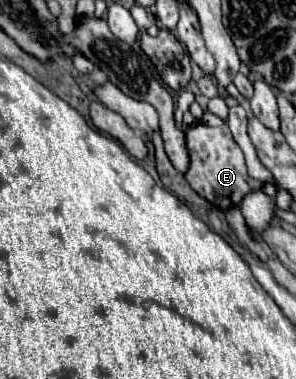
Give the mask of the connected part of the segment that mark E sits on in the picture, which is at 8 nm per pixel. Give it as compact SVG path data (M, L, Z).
M203 122L191 126L187 132L187 148L189 148L189 158L191 158L191 166L185 174L189 186L203 196L207 202L211 202L213 206L219 206L221 210L229 210L239 206L239 200L261 188L261 182L251 178L247 174L247 166L245 166L245 158L241 148L237 146L237 142L231 136L231 130L227 124L219 126L219 128L211 128Z

